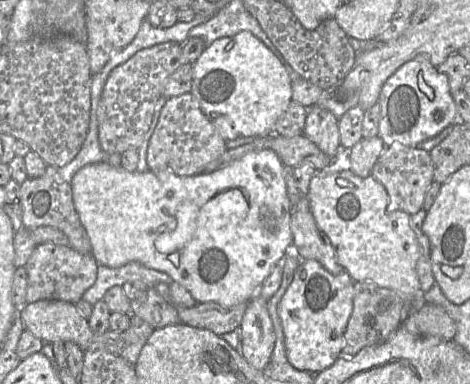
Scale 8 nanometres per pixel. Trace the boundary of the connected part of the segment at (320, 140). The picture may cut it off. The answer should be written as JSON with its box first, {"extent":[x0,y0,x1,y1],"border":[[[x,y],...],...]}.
{"extent":[304,104,342,158],"border":[[[316,104],[307,110],[304,135],[330,158],[335,158],[342,147],[338,118]]]}

